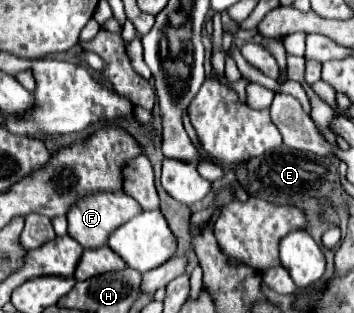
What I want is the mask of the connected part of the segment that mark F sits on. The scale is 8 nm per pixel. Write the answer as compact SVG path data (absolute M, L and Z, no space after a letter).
M122 190L118 192L94 192L90 196L84 196L80 200L76 200L76 204L68 210L66 218L68 218L68 236L72 236L82 248L96 248L96 246L104 246L108 242L108 236L122 224L126 224L128 220L132 220L134 216L138 216L142 212L140 204L124 194Z

